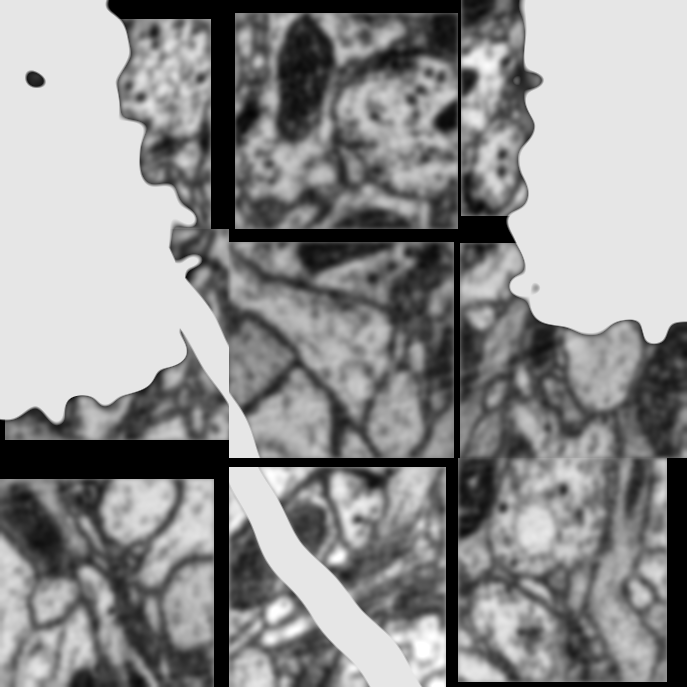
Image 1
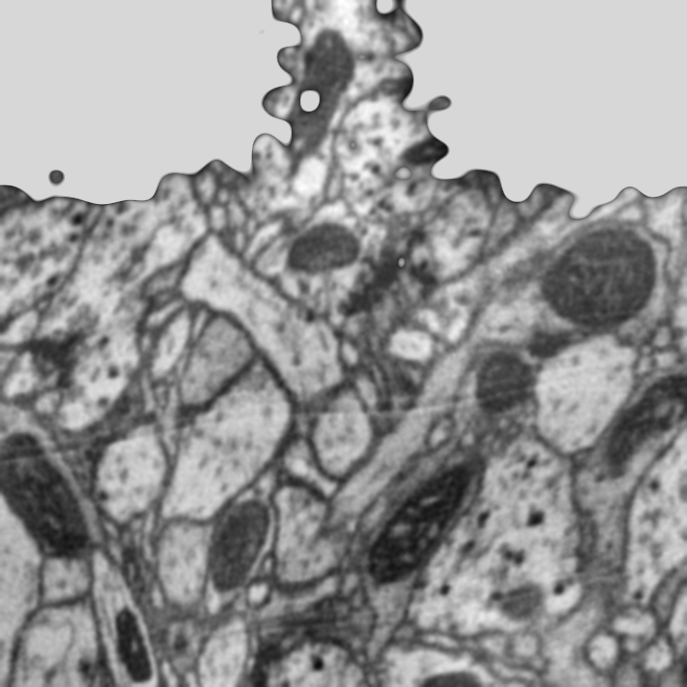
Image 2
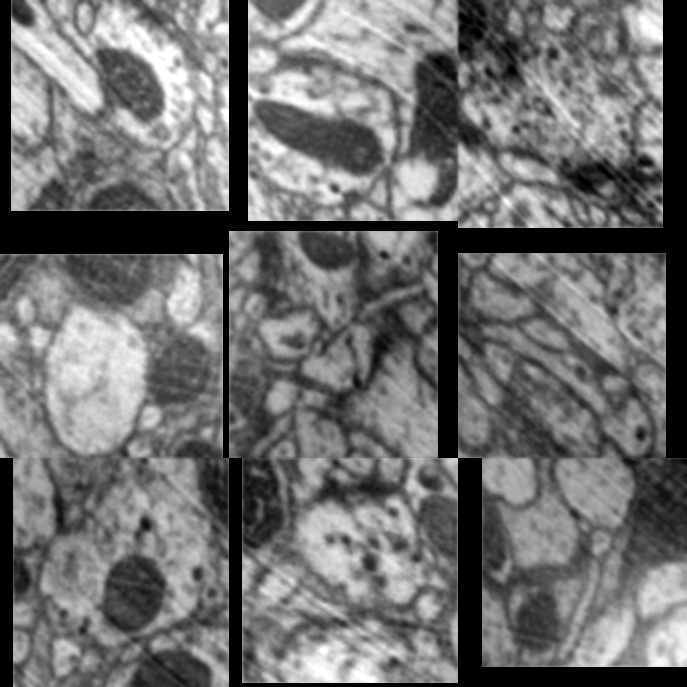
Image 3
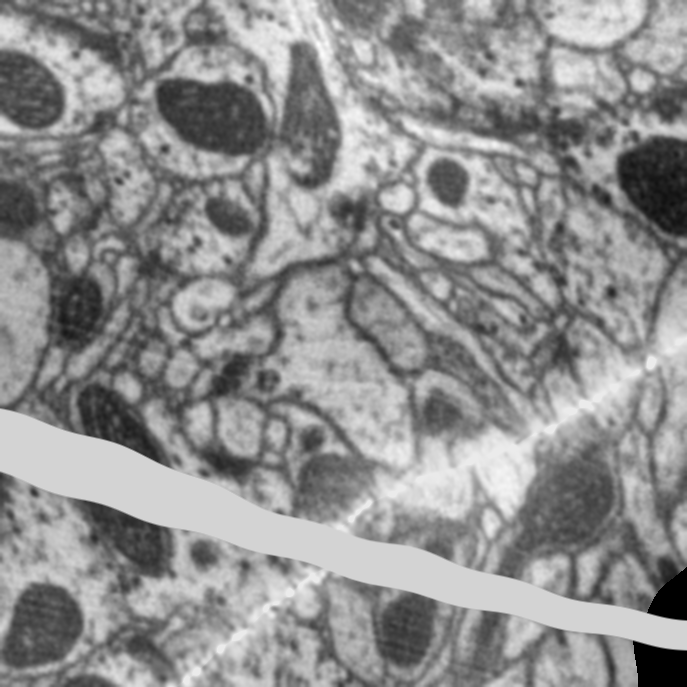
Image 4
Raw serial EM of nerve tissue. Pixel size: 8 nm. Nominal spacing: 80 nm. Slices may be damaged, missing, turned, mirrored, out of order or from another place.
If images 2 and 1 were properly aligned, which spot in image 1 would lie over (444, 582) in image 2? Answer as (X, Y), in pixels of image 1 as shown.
(513, 528)

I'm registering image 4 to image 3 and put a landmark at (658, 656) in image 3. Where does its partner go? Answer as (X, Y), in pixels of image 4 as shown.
(533, 677)

